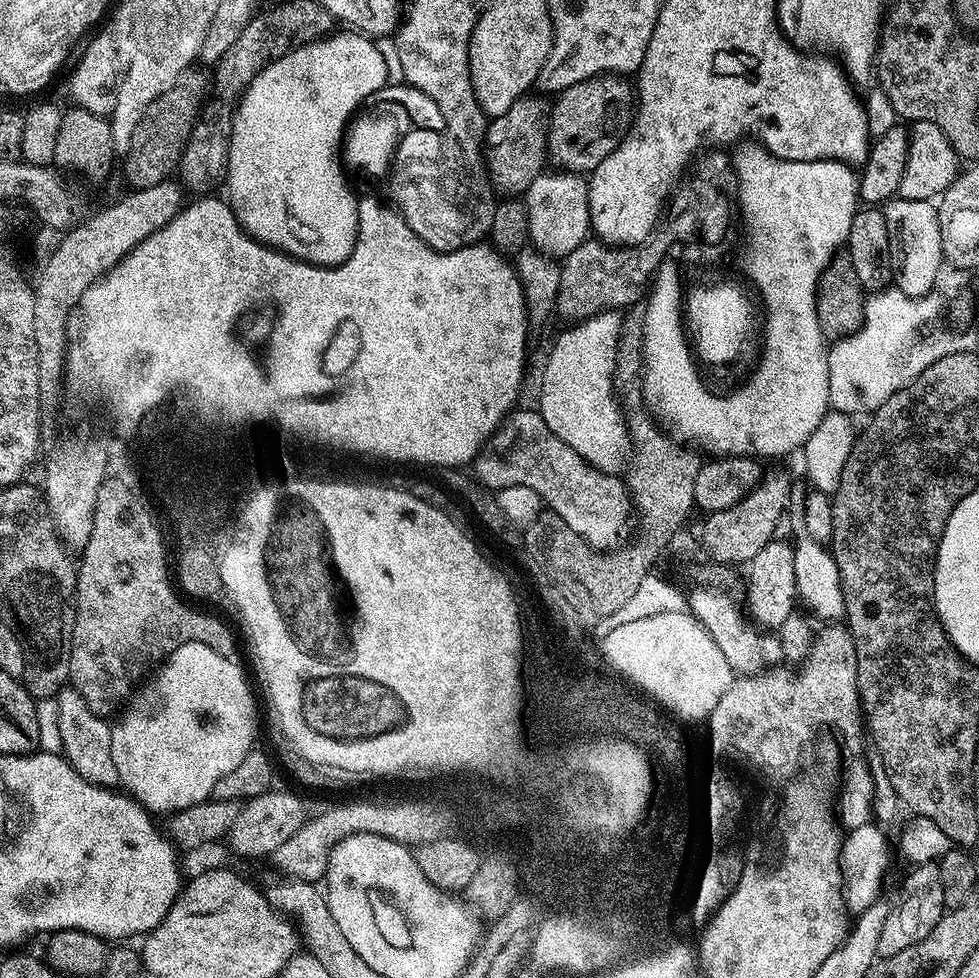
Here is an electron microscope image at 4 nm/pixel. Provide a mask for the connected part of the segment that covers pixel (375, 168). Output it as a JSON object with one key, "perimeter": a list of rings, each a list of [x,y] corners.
{"perimeter":[[[384,87],[374,90],[374,94],[370,94],[353,115],[342,137],[342,148],[345,153],[353,152],[356,155],[360,172],[366,179],[384,186],[390,179],[392,161],[400,139],[405,130],[420,130],[420,120],[416,120],[416,116],[412,116],[412,112],[408,112],[400,100],[376,100],[376,96],[384,96]]]}

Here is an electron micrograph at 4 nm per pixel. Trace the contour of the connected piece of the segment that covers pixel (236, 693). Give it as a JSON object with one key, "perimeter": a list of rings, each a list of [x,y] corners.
{"perimeter":[[[186,642],[186,646],[178,646],[178,650],[171,652],[168,659],[155,669],[155,672],[157,671],[156,677],[149,684],[141,683],[135,689],[134,695],[127,701],[123,711],[119,713],[119,716],[121,715],[120,721],[115,721],[112,724],[110,751],[114,754],[114,767],[118,769],[119,787],[127,795],[131,796],[133,800],[147,808],[149,813],[164,812],[163,814],[171,814],[181,812],[190,806],[200,804],[202,801],[209,799],[214,786],[218,786],[218,778],[230,774],[230,770],[234,770],[234,766],[238,766],[238,762],[242,762],[242,758],[246,758],[246,754],[257,743],[256,700],[252,697],[252,688],[248,685],[248,680],[244,677],[243,670],[234,661],[235,659],[210,650],[210,646],[206,646],[202,642]]]}

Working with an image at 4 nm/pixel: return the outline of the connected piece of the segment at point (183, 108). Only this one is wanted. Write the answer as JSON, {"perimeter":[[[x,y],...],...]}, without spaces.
{"perimeter":[[[193,66],[182,74],[138,118],[138,126],[134,126],[134,138],[130,138],[124,160],[124,174],[129,187],[133,189],[157,185],[158,182],[169,179],[176,169],[179,169],[180,159],[188,145],[192,127],[201,119],[206,97],[210,92],[210,76],[203,72],[200,66]]]}

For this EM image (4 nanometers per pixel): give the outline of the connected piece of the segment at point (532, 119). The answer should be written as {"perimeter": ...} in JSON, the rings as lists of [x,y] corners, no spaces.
{"perimeter":[[[532,95],[519,96],[506,114],[491,117],[488,130],[484,133],[482,151],[488,178],[497,193],[504,192],[500,194],[512,198],[528,191],[530,182],[545,171],[548,160],[548,127],[552,105],[543,95]]]}

